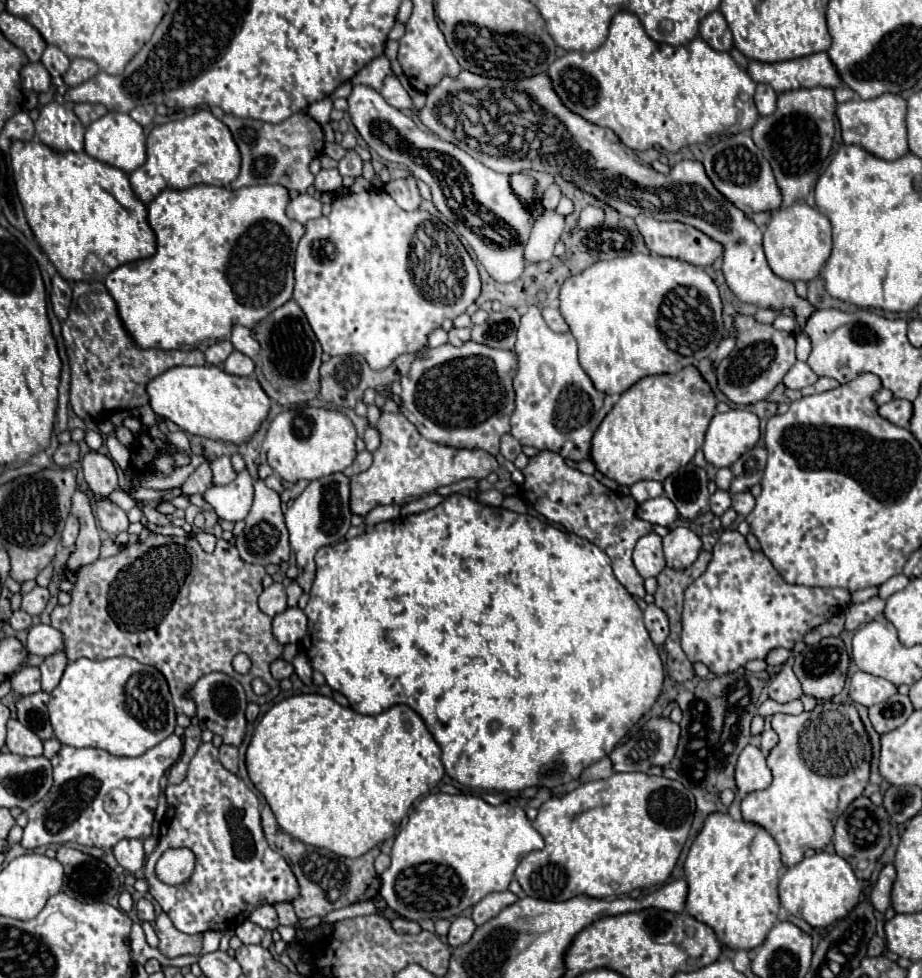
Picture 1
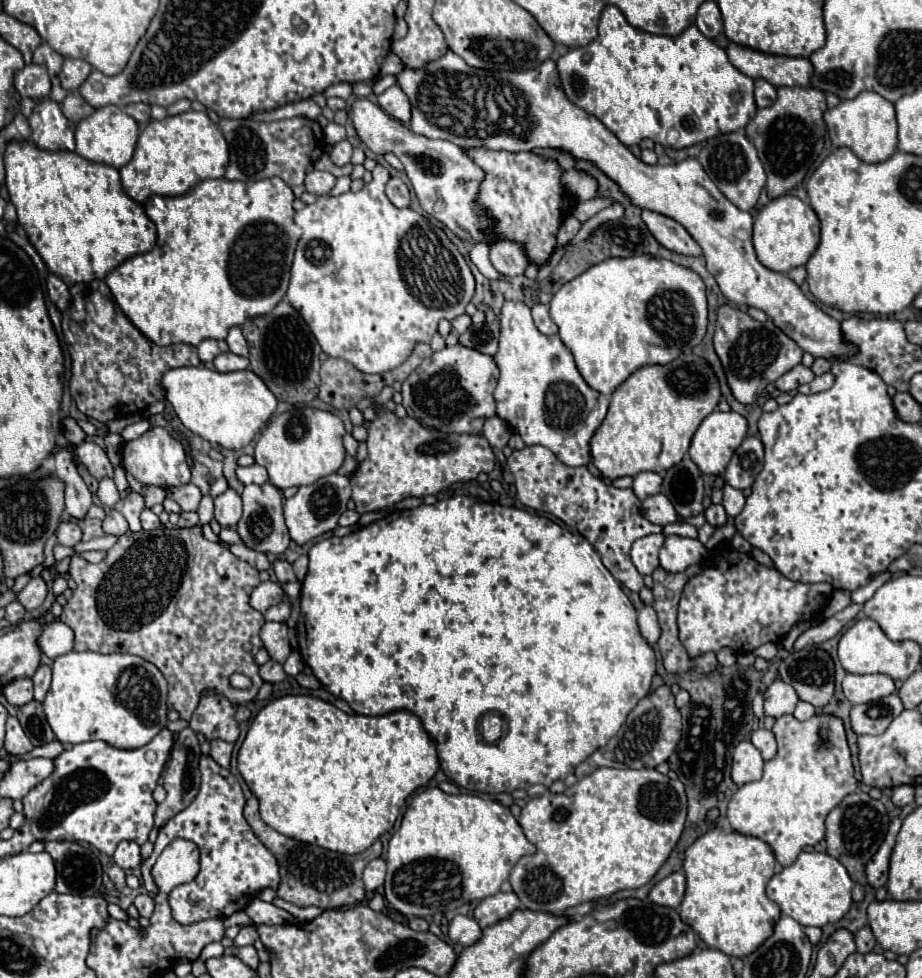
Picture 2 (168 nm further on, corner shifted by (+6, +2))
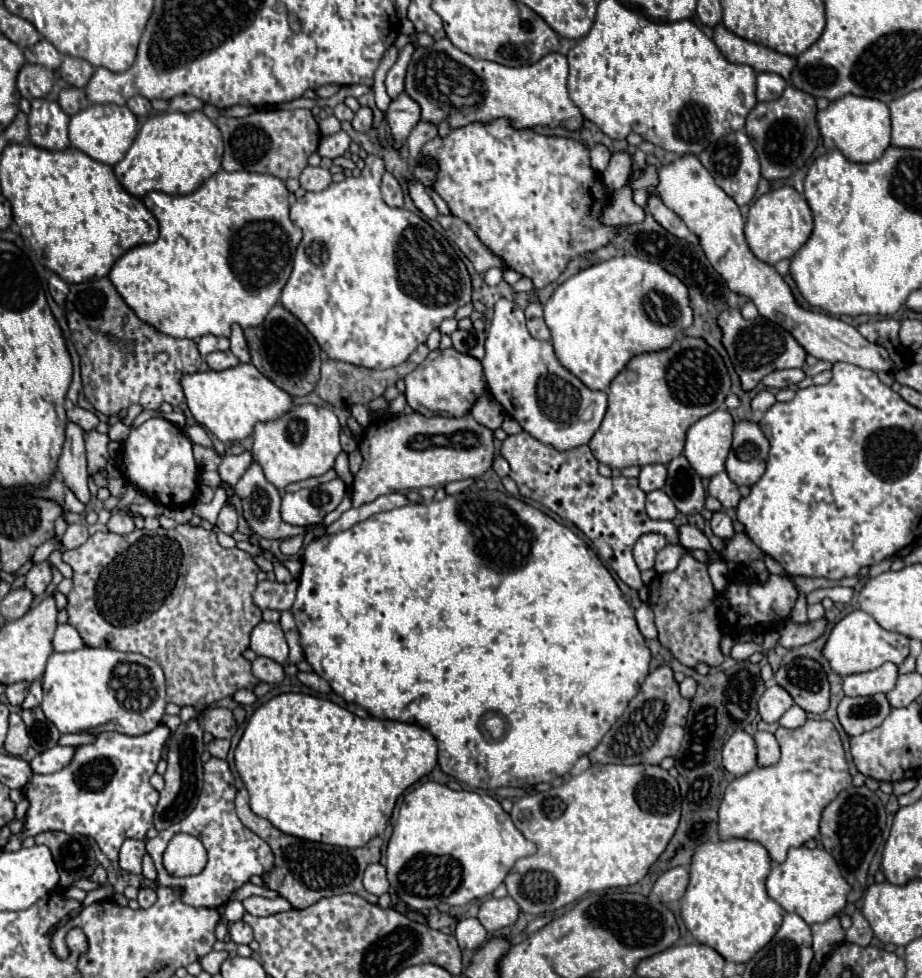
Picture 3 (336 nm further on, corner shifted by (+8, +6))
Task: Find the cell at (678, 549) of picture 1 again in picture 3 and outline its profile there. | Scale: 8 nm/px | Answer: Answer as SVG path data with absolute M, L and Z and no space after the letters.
M666 544L660 552L658 552L658 556L656 556L656 566L654 566L654 570L656 572L672 572L676 566L678 566L678 562L680 562L680 558L686 554L686 550L684 550L684 546L680 546L680 544Z

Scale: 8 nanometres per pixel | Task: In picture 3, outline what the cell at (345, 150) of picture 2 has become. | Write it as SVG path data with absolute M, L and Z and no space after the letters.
M338 132L338 134L332 134L332 136L326 136L322 138L320 146L318 146L318 154L322 158L338 158L338 156L344 156L348 152L348 146L350 146L350 136L346 132Z

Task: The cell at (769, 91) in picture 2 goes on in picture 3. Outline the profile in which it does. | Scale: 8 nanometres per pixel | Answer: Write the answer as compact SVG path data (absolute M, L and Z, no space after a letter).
M762 72L762 74L758 74L758 78L756 78L756 98L758 98L760 102L776 100L784 88L786 88L786 80L780 78L778 74Z

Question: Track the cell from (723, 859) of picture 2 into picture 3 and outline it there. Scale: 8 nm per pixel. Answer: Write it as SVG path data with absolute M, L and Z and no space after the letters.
M734 838L734 840L700 844L692 854L690 884L680 900L682 920L690 930L690 934L698 942L714 948L728 962L748 962L760 948L764 948L764 944L768 944L768 940L772 940L772 936L782 924L784 910L780 908L778 902L774 902L766 894L766 886L764 886L770 868L772 868L772 860L768 856L768 850L760 842Z

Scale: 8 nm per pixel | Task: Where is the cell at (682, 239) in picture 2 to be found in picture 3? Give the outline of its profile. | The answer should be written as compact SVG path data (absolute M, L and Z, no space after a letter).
M650 196L650 198L648 198L648 212L650 212L650 214L654 216L654 220L656 220L664 230L668 230L672 236L684 238L684 240L690 242L690 244L696 244L696 242L698 242L698 238L686 228L686 224L684 224L670 208L666 208L658 196Z

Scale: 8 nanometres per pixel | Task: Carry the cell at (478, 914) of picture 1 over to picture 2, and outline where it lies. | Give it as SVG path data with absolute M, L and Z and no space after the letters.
M498 892L494 896L484 898L476 910L474 910L474 920L480 924L480 928L488 928L492 924L496 924L498 920L504 920L506 916L510 916L512 912L516 912L520 908L520 900L514 892Z

